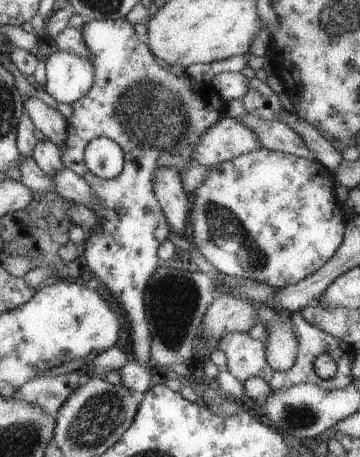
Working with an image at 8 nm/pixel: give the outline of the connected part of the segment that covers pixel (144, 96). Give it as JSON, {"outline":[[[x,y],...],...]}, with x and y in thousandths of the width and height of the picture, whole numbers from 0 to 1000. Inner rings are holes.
{"outline":[[[350,37],[317,46],[242,46],[222,61],[233,94],[250,109],[250,133],[261,149],[261,177],[247,201],[231,214],[200,228],[203,252],[186,260],[186,302],[178,315],[183,330],[175,359],[208,381],[228,385],[253,409],[256,422],[272,438],[272,449],[256,455],[275,495],[256,499],[239,527],[225,540],[222,569],[253,593],[256,615],[297,630],[297,639],[353,681],[358,705],[356,740],[361,744],[361,781],[381,794],[414,805],[433,805],[417,777],[419,737],[403,696],[400,635],[422,595],[450,571],[436,558],[436,543],[467,523],[472,490],[450,466],[425,420],[425,383],[431,370],[447,361],[483,363],[494,379],[542,363],[533,350],[533,328],[553,300],[619,249],[625,221],[606,210],[586,182],[539,175],[514,158],[486,166],[436,138],[436,125],[414,109],[403,81],[375,74],[369,53]],[[297,300],[319,309],[344,337],[344,365],[311,392],[283,392],[253,376],[233,352],[239,319],[261,302]],[[328,446],[353,453],[342,473],[317,466]]]}

